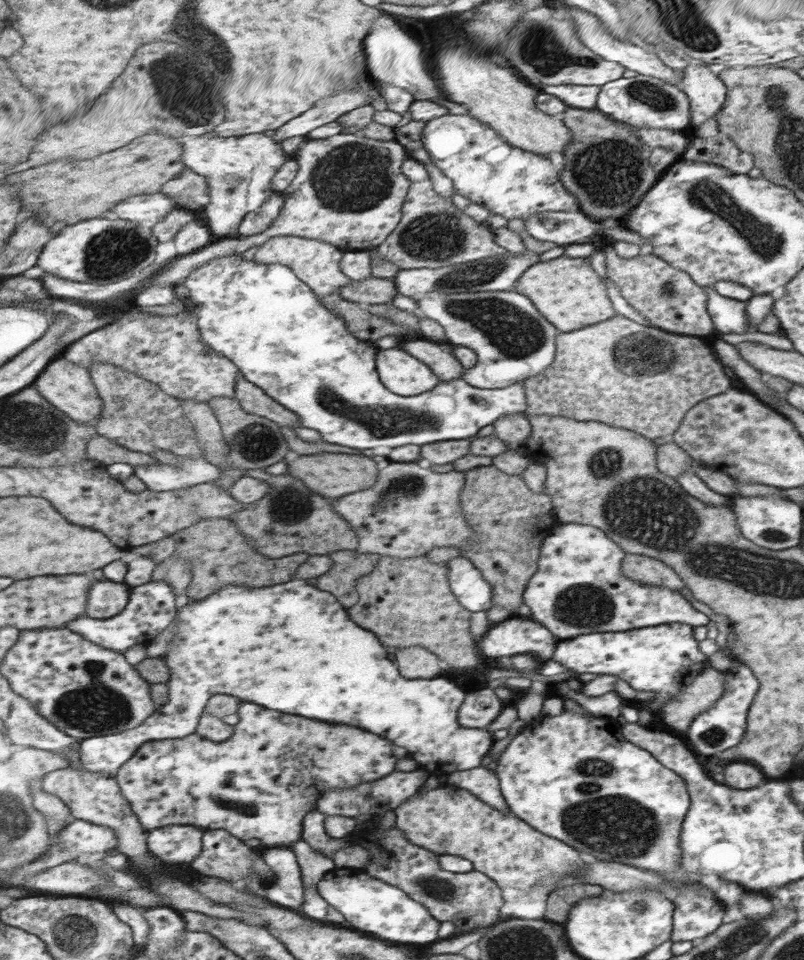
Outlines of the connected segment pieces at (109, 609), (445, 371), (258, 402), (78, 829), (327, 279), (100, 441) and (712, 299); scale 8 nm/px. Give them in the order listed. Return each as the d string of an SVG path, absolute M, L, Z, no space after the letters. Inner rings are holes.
M106 578L94 580L87 600L88 616L97 619L116 617L129 604L131 592L132 588L124 582Z
M405 338L399 344L399 348L426 363L436 373L437 378L441 378L443 382L449 382L455 378L460 379L465 371L451 352L448 353L438 343L424 338L413 340Z
M241 376L236 384L235 398L249 414L271 419L279 426L288 426L293 430L301 428L301 417L297 413L271 399L260 386L245 377Z
M77 819L67 827L63 828L59 832L59 836L52 838L52 845L49 846L47 854L43 854L41 858L37 858L35 862L31 862L24 868L13 868L13 872L9 874L8 878L4 882L5 887L13 887L20 884L24 878L28 876L35 876L41 871L45 871L47 868L53 868L64 864L67 861L75 860L77 856L85 854L85 852L105 852L109 853L110 851L118 849L120 845L119 837L115 833L115 829L109 826L101 826L87 822L85 820Z
M277 236L262 244L255 254L254 262L264 264L282 264L289 266L296 272L296 276L312 288L317 295L327 297L339 293L345 286L349 286L350 279L343 270L343 261L346 251L335 244L303 238L303 236Z
M96 433L89 440L89 456L105 464L125 462L134 467L158 463L149 453L129 450L128 447L115 442L114 439Z
M708 290L708 314L712 317L713 327L719 334L744 334L748 332L749 314L746 302L738 302Z

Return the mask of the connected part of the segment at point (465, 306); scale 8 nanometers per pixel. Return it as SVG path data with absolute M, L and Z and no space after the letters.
M515 291L509 292L467 292L467 293L428 293L416 299L421 316L434 321L443 328L448 342L455 347L465 347L475 352L477 360L471 367L473 374L467 382L477 388L505 388L515 382L525 381L543 373L556 358L556 344L553 338L557 330L539 316L527 296L521 296Z

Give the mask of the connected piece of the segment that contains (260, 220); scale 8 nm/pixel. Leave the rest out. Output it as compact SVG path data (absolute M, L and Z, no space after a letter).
M274 193L260 209L245 216L245 220L241 222L240 236L255 236L255 234L265 232L277 218L280 218L281 210L284 209L284 206L284 195L282 193Z

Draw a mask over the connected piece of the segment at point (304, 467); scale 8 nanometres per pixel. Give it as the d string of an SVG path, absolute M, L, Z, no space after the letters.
M311 454L311 456L299 456L299 460L289 461L289 474L295 478L307 482L307 486L317 494L321 494L330 500L361 491L371 487L375 482L375 462L365 456L351 456L351 454Z

